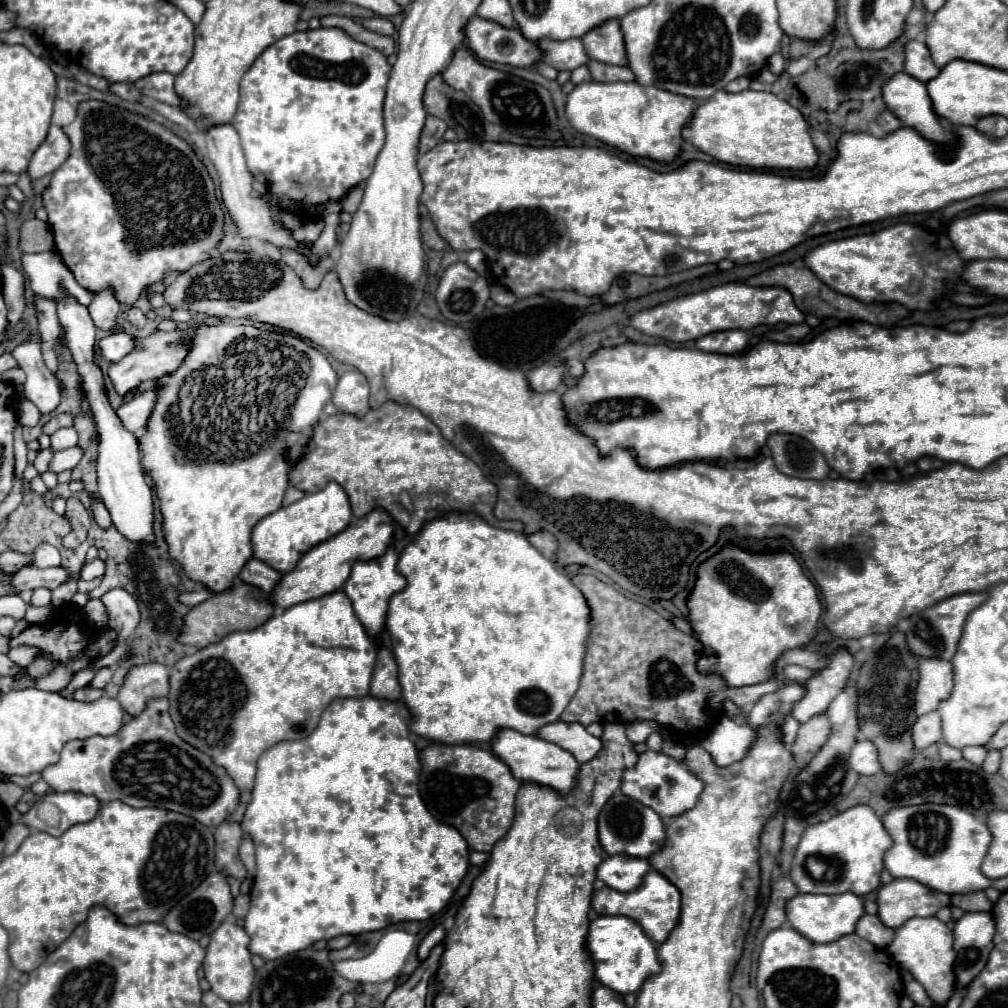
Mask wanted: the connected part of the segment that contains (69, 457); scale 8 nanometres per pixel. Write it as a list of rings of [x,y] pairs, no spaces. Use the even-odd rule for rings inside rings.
[[[78,446],[68,448],[68,450],[62,450],[62,452],[56,452],[52,456],[52,460],[50,460],[48,470],[50,472],[56,472],[56,474],[62,472],[62,470],[72,470],[80,462],[80,458],[82,458],[82,450]]]

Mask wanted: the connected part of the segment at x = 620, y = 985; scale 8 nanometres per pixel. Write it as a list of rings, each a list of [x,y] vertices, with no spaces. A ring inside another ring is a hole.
[[[626,916],[594,918],[588,928],[586,948],[594,964],[596,980],[618,994],[638,992],[640,982],[644,982],[648,974],[656,974],[656,970],[660,970],[660,962],[656,958],[656,944],[644,934],[640,924],[636,924],[632,918]]]

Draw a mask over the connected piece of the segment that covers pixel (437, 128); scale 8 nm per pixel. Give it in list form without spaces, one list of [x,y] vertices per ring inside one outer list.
[[[428,116],[426,124],[424,124],[424,130],[422,130],[422,136],[420,136],[420,154],[434,148],[442,140],[446,128],[448,126],[446,126],[444,120],[440,120],[436,116]]]

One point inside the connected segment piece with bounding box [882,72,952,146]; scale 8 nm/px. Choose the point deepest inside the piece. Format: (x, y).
(905, 96)

